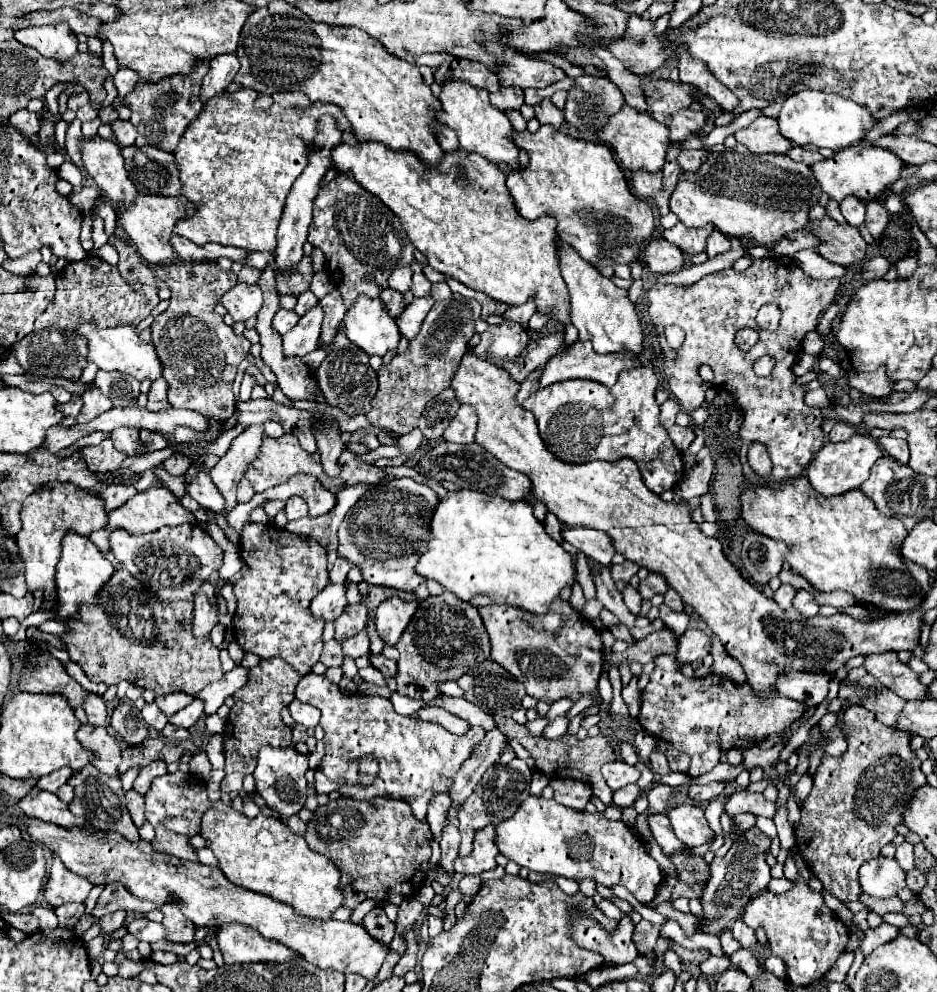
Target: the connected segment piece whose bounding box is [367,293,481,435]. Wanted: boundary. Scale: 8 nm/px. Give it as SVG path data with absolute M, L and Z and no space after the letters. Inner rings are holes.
M457 293L451 299L437 301L431 307L421 331L409 341L407 351L397 353L391 363L383 363L383 367L377 371L379 391L371 403L371 411L367 413L367 419L373 427L387 427L401 435L411 433L417 427L417 417L421 417L427 401L451 385L461 357L467 351L467 341L475 333L473 327L479 317L481 305Z

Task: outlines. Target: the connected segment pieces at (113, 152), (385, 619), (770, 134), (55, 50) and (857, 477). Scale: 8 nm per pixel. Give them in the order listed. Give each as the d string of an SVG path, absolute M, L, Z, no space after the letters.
M95 135L93 139L83 137L79 149L81 149L83 167L99 185L101 193L111 203L131 205L133 197L137 197L137 189L129 181L121 149L115 143L101 139L99 135Z
M391 597L391 599L383 601L377 607L377 611L375 611L375 627L377 627L379 637L387 645L397 643L397 639L405 631L405 625L411 621L417 605L419 605L419 601L407 603L403 599L399 599L399 597Z
M757 117L747 129L735 133L737 143L743 143L753 153L787 153L793 145L781 137L777 121L771 117Z
M65 23L21 29L15 33L15 39L27 47L37 49L43 57L53 57L63 61L77 53L77 37Z
M855 433L847 441L827 443L817 453L817 457L813 457L813 461L807 465L807 477L809 477L809 483L813 485L813 489L819 491L821 495L825 495L825 497L843 495L851 489L861 487L861 483L869 479L871 467L875 465L875 461L879 457L881 457L881 449L877 447L877 443L869 435Z

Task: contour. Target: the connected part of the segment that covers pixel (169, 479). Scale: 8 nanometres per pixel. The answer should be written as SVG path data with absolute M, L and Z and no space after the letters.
M156 467L154 473L157 478L161 478L166 483L168 489L177 499L182 499L186 493L184 476L171 476L160 467Z

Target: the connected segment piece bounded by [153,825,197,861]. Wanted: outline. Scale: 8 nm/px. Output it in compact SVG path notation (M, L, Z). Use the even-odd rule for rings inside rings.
M163 825L157 827L157 837L153 841L153 849L157 849L159 853L167 853L167 855L175 855L179 859L195 859L195 849L189 845L189 837L185 835L177 835L173 831L167 831Z

